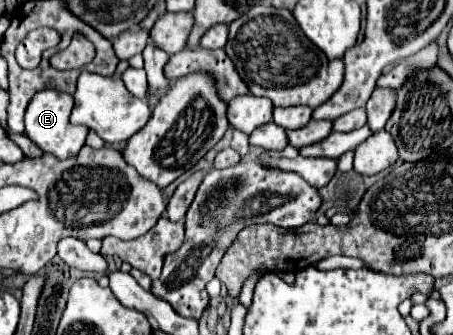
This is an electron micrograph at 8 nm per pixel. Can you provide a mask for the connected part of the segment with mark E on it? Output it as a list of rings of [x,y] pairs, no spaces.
[[[41,89],[41,91],[37,91],[33,95],[33,99],[29,101],[29,105],[27,105],[25,135],[35,145],[39,145],[45,153],[53,153],[57,159],[75,157],[79,153],[79,149],[85,145],[85,137],[87,137],[87,145],[89,147],[103,147],[105,141],[95,131],[89,131],[87,127],[71,125],[71,121],[69,121],[71,109],[73,109],[73,97],[69,93],[61,93],[61,91],[55,91],[55,89]]]

